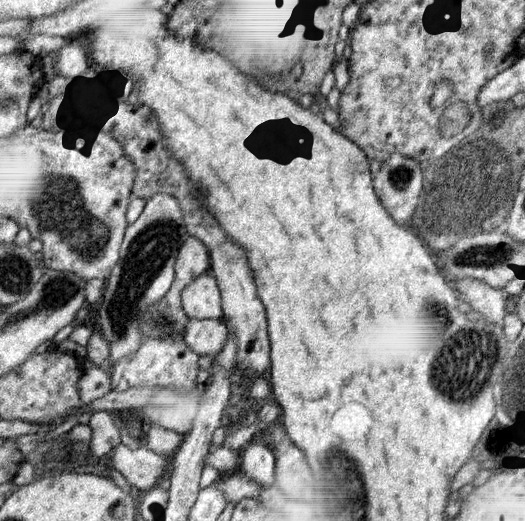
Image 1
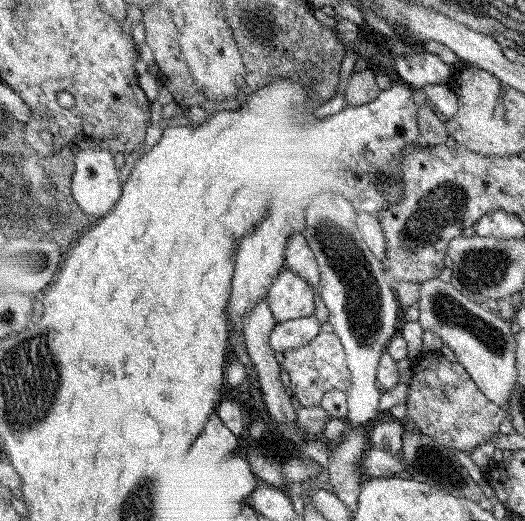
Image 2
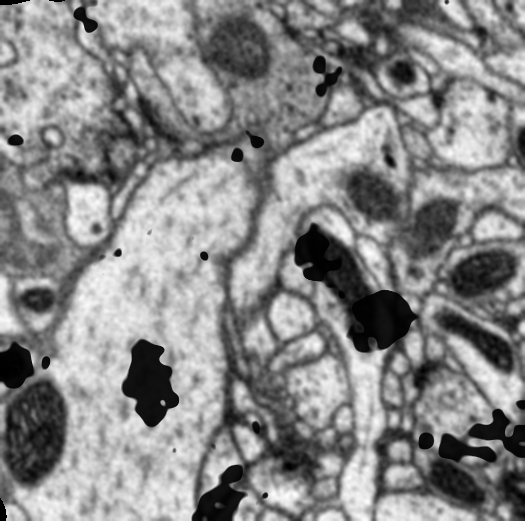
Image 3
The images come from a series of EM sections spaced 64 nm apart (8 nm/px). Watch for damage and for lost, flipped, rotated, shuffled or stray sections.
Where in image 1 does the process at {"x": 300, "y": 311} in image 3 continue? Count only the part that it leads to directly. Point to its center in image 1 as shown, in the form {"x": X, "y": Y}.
{"x": 201, "y": 300}

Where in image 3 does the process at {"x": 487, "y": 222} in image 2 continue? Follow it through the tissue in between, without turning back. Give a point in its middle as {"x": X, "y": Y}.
{"x": 491, "y": 224}

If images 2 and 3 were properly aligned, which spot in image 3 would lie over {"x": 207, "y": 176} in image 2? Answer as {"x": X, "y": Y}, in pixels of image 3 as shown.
{"x": 200, "y": 205}

